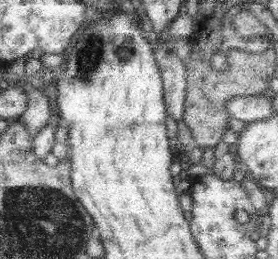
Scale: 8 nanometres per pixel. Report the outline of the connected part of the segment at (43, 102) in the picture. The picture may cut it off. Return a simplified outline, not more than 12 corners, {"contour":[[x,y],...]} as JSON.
{"contour":[[27,82],[21,121],[37,137],[53,119],[51,99]]}

